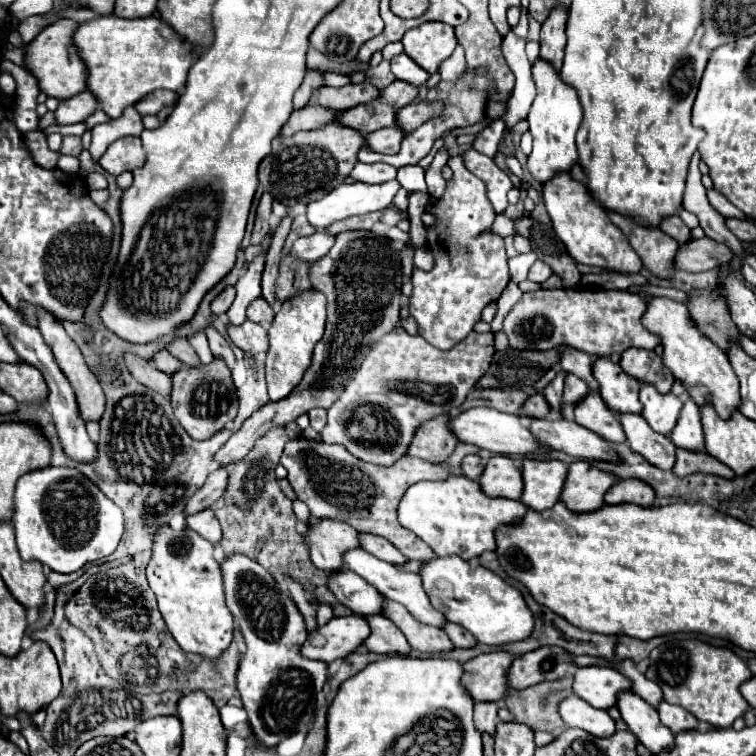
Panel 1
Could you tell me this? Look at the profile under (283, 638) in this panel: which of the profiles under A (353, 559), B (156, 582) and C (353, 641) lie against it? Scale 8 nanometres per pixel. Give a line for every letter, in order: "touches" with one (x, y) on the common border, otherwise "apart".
A: apart
B: touches (225, 597)
C: touches (305, 656)

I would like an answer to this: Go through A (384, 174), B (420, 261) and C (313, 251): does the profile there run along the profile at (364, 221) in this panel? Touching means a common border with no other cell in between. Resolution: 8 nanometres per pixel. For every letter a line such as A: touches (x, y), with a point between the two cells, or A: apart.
A: apart
B: apart
C: touches (331, 233)

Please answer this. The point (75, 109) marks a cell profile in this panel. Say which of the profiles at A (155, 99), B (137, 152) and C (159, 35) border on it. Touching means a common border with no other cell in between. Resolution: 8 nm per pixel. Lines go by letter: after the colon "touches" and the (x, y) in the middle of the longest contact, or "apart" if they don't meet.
A: apart
B: apart
C: touches (94, 97)

